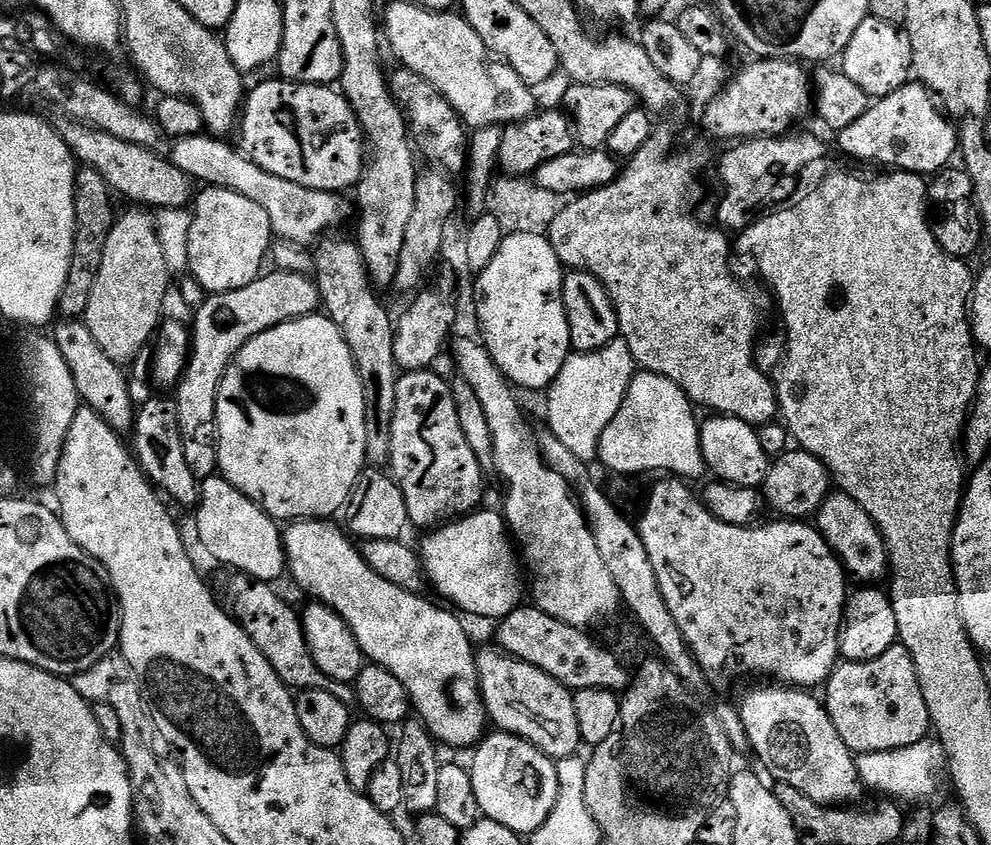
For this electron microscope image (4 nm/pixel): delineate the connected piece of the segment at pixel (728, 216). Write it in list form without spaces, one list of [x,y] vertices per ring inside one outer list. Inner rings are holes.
[[[796,135],[757,136],[755,140],[736,142],[729,147],[732,149],[720,160],[720,180],[728,187],[728,196],[724,196],[720,200],[720,221],[718,221],[718,224],[721,229],[727,230],[729,233],[733,232],[732,234],[739,234],[753,220],[765,215],[765,213],[777,206],[787,205],[797,195],[796,179],[811,164],[816,164],[823,158],[824,144],[816,136]]]

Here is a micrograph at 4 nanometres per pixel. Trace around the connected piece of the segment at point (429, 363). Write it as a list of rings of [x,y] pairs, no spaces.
[[[448,278],[442,281],[440,292],[436,288],[424,291],[417,291],[411,297],[412,305],[401,314],[400,320],[398,316],[394,324],[394,362],[401,373],[429,371],[441,359],[440,351],[443,348],[445,351],[446,343],[453,335],[452,327],[456,316],[456,305],[452,297],[453,281]]]

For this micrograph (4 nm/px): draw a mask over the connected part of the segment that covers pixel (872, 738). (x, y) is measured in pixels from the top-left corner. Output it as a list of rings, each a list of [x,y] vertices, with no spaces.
[[[899,642],[890,650],[886,650],[886,654],[882,654],[870,662],[837,663],[836,669],[832,671],[826,681],[827,688],[826,707],[834,722],[834,730],[838,730],[838,734],[842,734],[842,742],[846,742],[846,746],[853,754],[898,750],[906,746],[914,746],[929,735],[930,725],[926,710],[926,698],[922,698],[914,662],[903,644]]]

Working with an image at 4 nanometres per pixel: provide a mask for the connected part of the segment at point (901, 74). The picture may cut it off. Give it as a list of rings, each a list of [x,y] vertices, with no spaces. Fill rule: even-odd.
[[[869,15],[854,30],[854,38],[842,53],[842,70],[850,82],[862,86],[862,90],[869,98],[888,96],[894,90],[898,90],[903,84],[909,83],[912,71],[912,47],[907,31],[901,25],[880,21]]]

